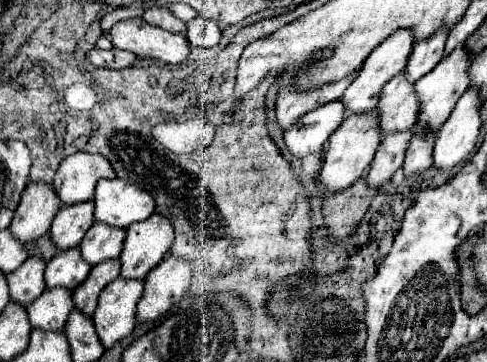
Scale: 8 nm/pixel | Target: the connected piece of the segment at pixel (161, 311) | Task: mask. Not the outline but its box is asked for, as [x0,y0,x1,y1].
[136,255,194,323]

